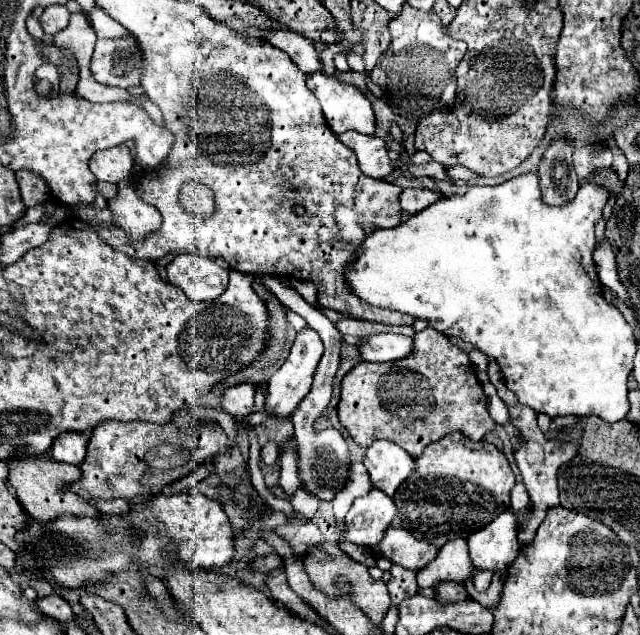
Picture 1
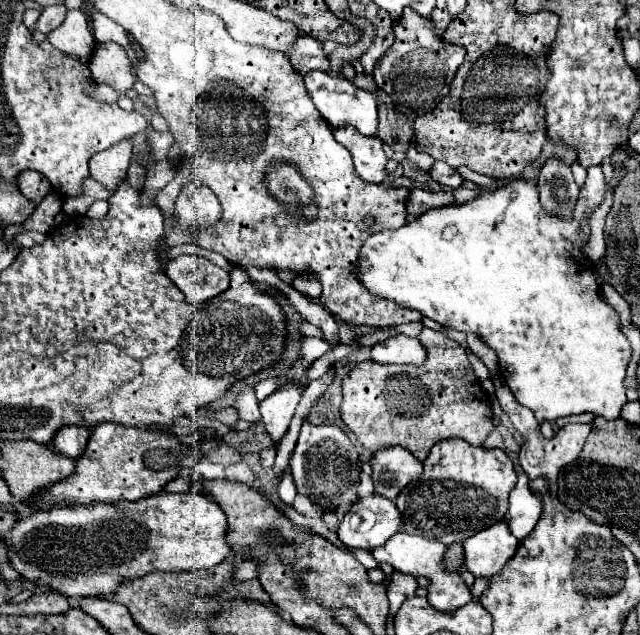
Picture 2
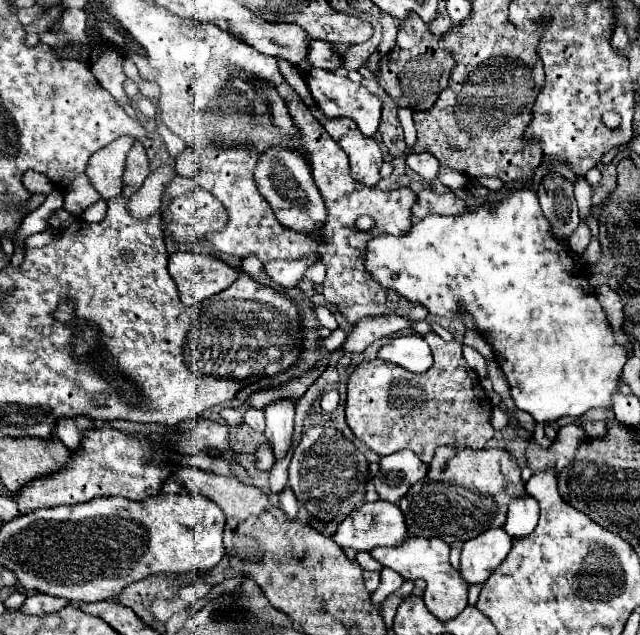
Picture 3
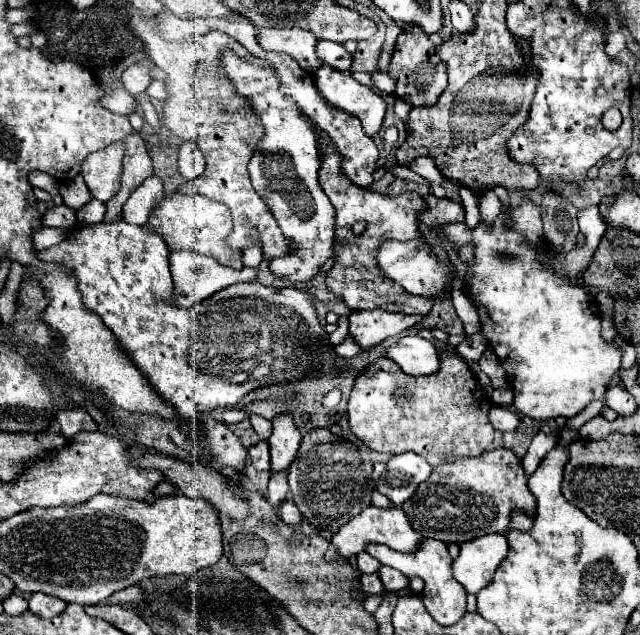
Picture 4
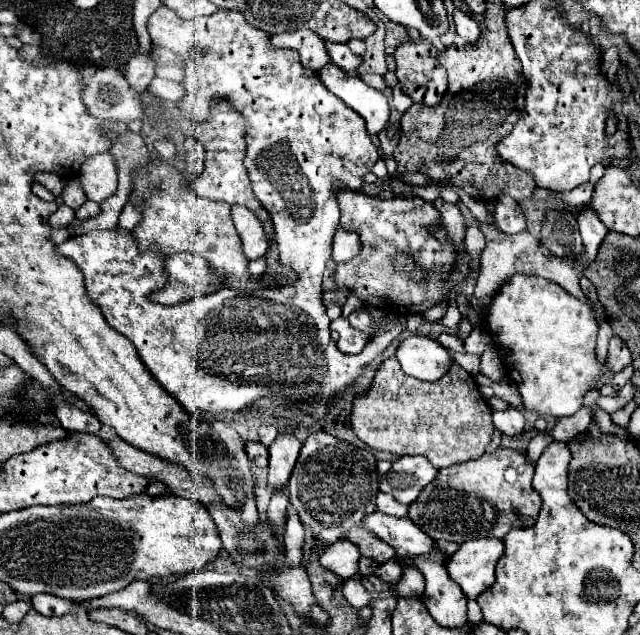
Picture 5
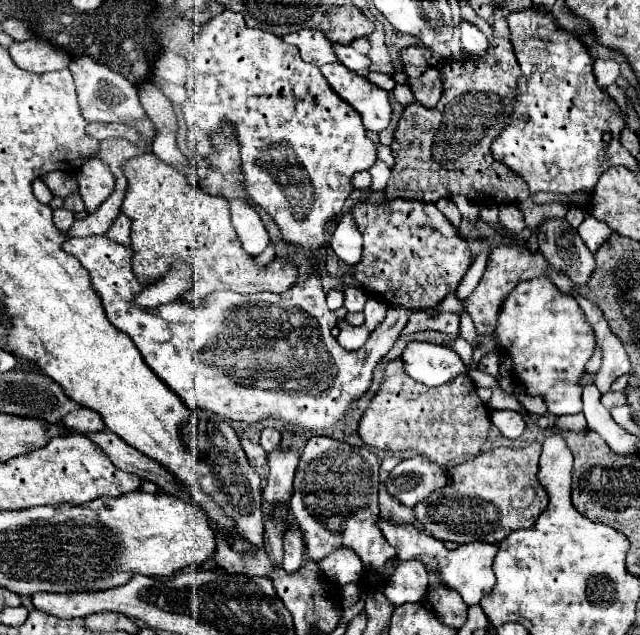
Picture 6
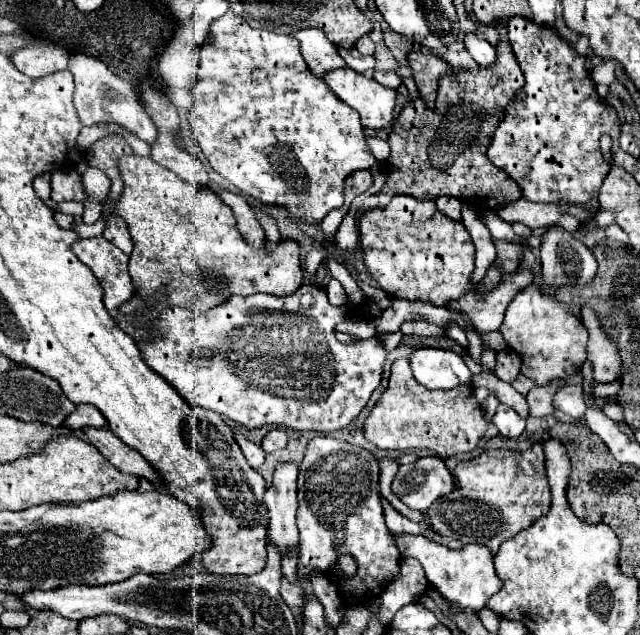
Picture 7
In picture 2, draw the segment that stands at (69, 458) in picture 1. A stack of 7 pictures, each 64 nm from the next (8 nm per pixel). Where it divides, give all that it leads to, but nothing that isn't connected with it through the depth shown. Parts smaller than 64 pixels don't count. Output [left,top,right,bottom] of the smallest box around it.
[52,426,90,460]

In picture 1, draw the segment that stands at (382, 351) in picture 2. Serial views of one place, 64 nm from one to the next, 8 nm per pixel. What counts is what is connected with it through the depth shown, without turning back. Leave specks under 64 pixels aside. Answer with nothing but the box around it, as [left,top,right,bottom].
[358,332,412,362]

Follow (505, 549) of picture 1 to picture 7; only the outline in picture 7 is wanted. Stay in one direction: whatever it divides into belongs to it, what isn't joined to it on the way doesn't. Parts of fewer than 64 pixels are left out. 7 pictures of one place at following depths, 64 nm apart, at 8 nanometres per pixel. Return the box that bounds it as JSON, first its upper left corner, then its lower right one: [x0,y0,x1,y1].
[392,534,502,610]

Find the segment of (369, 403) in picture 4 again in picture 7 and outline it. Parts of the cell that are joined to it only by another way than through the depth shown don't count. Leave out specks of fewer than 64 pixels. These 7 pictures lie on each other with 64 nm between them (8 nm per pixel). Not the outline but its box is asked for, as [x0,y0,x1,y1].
[364,358,488,460]

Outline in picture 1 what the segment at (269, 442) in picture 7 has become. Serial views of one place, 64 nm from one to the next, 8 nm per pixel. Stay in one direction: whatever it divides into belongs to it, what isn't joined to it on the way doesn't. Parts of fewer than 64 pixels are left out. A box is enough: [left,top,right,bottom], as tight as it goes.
[222,382,254,420]

